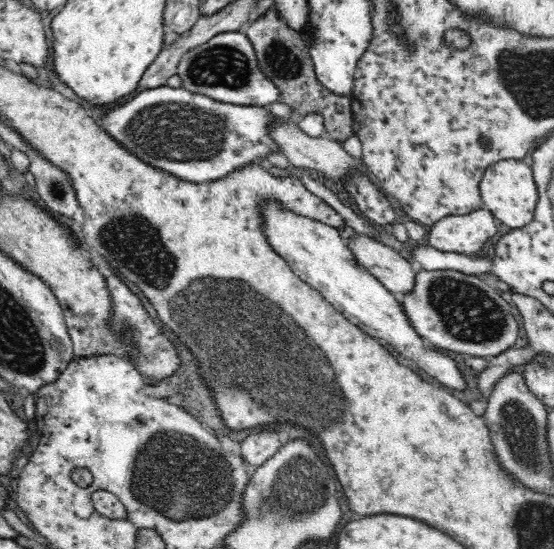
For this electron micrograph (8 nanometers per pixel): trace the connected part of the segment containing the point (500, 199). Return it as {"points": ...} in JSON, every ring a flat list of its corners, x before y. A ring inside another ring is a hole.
{"points":[[503,160,490,165,479,183,479,192,486,210,490,211,502,225,520,229,533,219,538,193,532,169,520,160]]}

